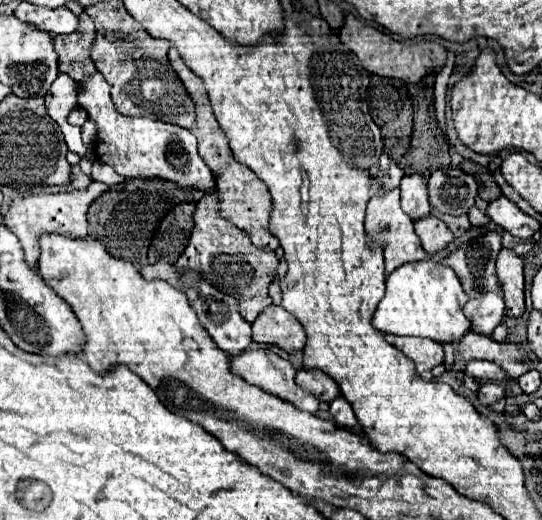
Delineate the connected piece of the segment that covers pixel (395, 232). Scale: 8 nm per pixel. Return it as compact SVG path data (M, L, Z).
M399 188L391 190L391 192L379 190L379 194L375 194L369 200L367 216L365 216L365 232L371 238L371 242L375 242L379 248L383 248L385 268L387 268L385 274L391 274L395 268L399 268L407 262L425 260L425 250L413 230L413 222L411 222L411 218L407 218L407 214L399 206Z

